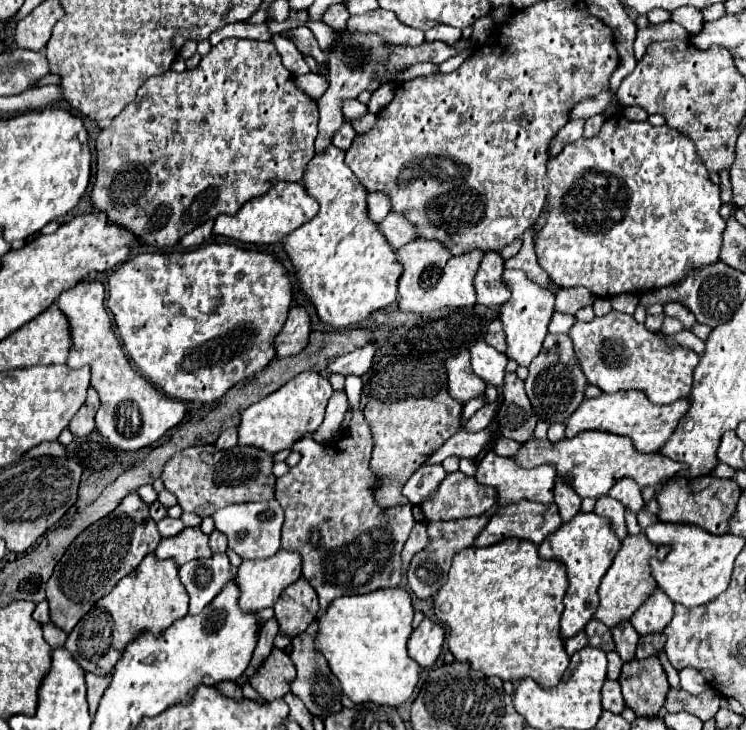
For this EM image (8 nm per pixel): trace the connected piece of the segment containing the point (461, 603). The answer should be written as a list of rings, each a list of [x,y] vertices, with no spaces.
[[[505,539],[489,547],[469,547],[453,557],[447,583],[435,599],[435,615],[449,625],[449,649],[457,661],[467,661],[485,675],[497,675],[503,681],[531,677],[541,685],[557,685],[569,665],[559,619],[563,613],[563,595],[567,591],[565,567],[557,559],[541,559],[537,545],[525,539]]]

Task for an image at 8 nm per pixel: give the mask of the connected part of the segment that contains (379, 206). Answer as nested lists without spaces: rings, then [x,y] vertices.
[[[381,191],[369,193],[367,203],[369,203],[369,215],[371,215],[371,219],[377,221],[377,223],[379,223],[381,219],[385,219],[385,215],[391,211],[391,201],[389,201],[389,197],[387,197],[385,193],[381,193]]]

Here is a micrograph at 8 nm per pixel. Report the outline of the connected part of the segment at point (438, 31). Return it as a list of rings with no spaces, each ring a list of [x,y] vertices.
[[[441,25],[441,27],[433,27],[433,29],[425,31],[425,41],[439,39],[439,41],[443,41],[443,43],[453,45],[459,37],[461,37],[461,29],[453,29],[453,27],[449,27],[449,25]]]

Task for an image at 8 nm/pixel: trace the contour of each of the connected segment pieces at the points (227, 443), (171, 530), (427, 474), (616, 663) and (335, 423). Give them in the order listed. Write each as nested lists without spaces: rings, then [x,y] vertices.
[[[229,427],[229,429],[225,429],[225,431],[219,435],[219,439],[217,439],[215,445],[221,447],[221,449],[235,447],[235,445],[237,445],[237,427]]]
[[[165,517],[165,519],[161,519],[161,521],[157,523],[157,529],[159,529],[159,533],[161,533],[163,537],[173,537],[173,535],[181,533],[183,527],[185,527],[185,525],[181,523],[181,519],[171,519],[171,517]]]
[[[435,463],[435,465],[421,465],[409,477],[409,481],[403,485],[403,495],[413,505],[419,505],[423,499],[427,499],[435,491],[435,487],[439,487],[443,477],[445,477],[443,465],[439,465],[439,463]]]
[[[609,651],[609,653],[607,653],[607,661],[609,661],[607,679],[617,679],[619,673],[621,673],[621,665],[623,665],[623,661],[621,661],[619,655],[617,655],[617,651]]]
[[[335,391],[329,399],[329,405],[327,405],[327,413],[325,413],[325,419],[323,423],[319,425],[319,429],[311,435],[317,443],[323,443],[327,439],[333,437],[333,433],[339,429],[341,421],[343,421],[343,415],[347,411],[347,393],[345,391]]]

